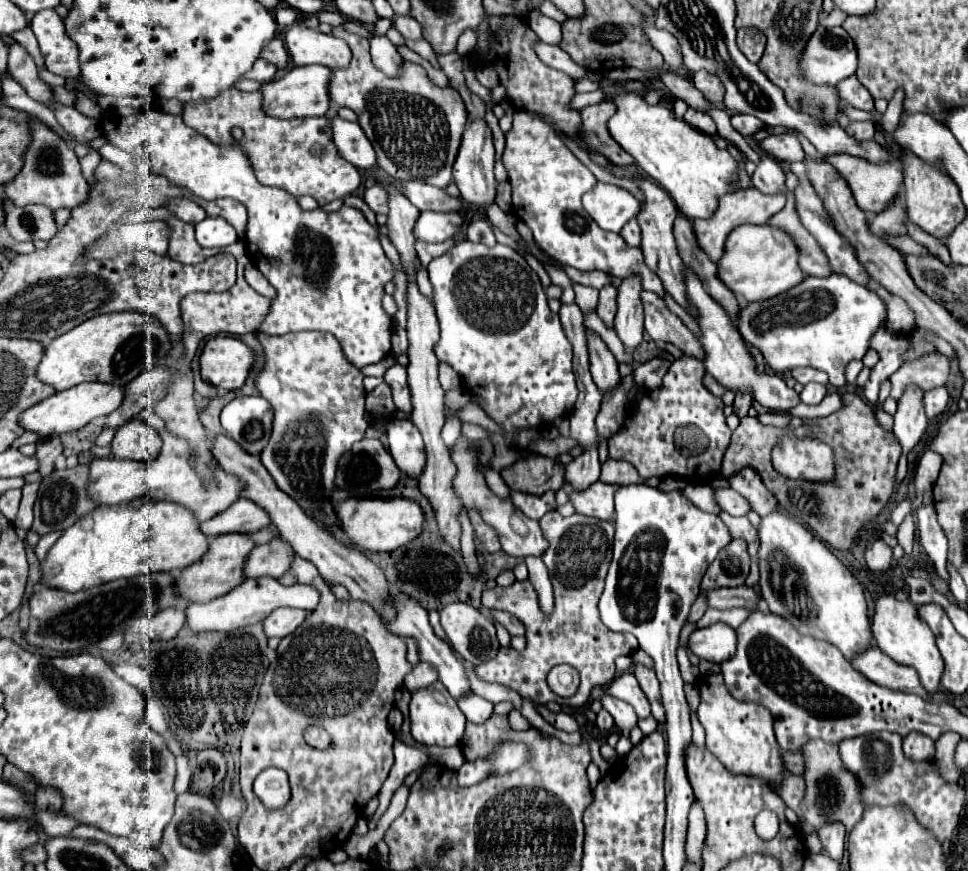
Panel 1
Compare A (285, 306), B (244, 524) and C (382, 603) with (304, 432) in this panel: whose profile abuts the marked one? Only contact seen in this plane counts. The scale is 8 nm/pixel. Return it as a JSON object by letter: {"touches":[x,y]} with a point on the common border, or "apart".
{"A":{"touches":[316,330]},"B":"apart","C":{"touches":[285,492]}}

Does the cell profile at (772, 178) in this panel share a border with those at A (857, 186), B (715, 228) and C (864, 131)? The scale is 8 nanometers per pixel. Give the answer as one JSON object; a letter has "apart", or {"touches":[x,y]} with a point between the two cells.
{"A":"apart","B":{"touches":[764,193]},"C":"apart"}

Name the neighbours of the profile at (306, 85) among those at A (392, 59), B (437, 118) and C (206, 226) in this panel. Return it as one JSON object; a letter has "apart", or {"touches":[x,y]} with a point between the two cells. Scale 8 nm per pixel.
{"A":"apart","B":{"touches":[328,89]},"C":"apart"}

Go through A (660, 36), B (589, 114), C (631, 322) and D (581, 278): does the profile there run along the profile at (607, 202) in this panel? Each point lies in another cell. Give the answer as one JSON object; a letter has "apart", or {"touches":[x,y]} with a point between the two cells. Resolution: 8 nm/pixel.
{"A":"apart","B":"apart","C":"apart","D":"apart"}

